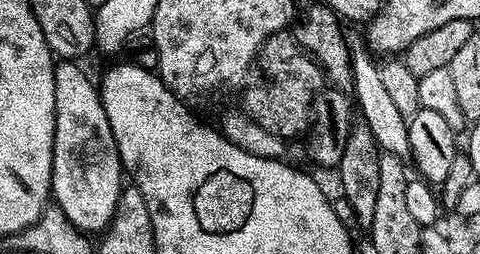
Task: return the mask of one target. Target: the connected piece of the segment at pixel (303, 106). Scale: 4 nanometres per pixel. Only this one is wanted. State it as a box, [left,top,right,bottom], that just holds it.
[240,29,327,140]

